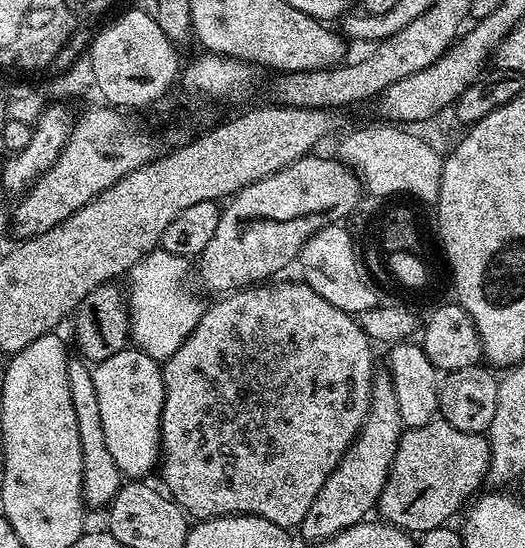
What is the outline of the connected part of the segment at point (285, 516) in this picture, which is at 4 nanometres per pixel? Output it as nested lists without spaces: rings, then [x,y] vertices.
[[[304,280],[297,281],[255,284],[219,297],[211,306],[209,303],[203,309],[200,324],[192,328],[184,344],[180,344],[180,348],[176,348],[176,352],[172,352],[172,356],[161,363],[164,380],[161,485],[165,493],[191,519],[222,518],[225,514],[255,514],[264,520],[272,520],[272,524],[277,526],[301,527],[304,516],[308,516],[308,508],[312,508],[312,500],[316,500],[316,496],[320,496],[320,488],[324,488],[324,480],[328,480],[328,476],[364,424],[370,407],[370,389],[376,373],[374,354],[370,351],[370,338],[360,328],[355,315],[328,304],[328,300],[324,300],[324,296],[320,296],[320,292],[316,292]]]

